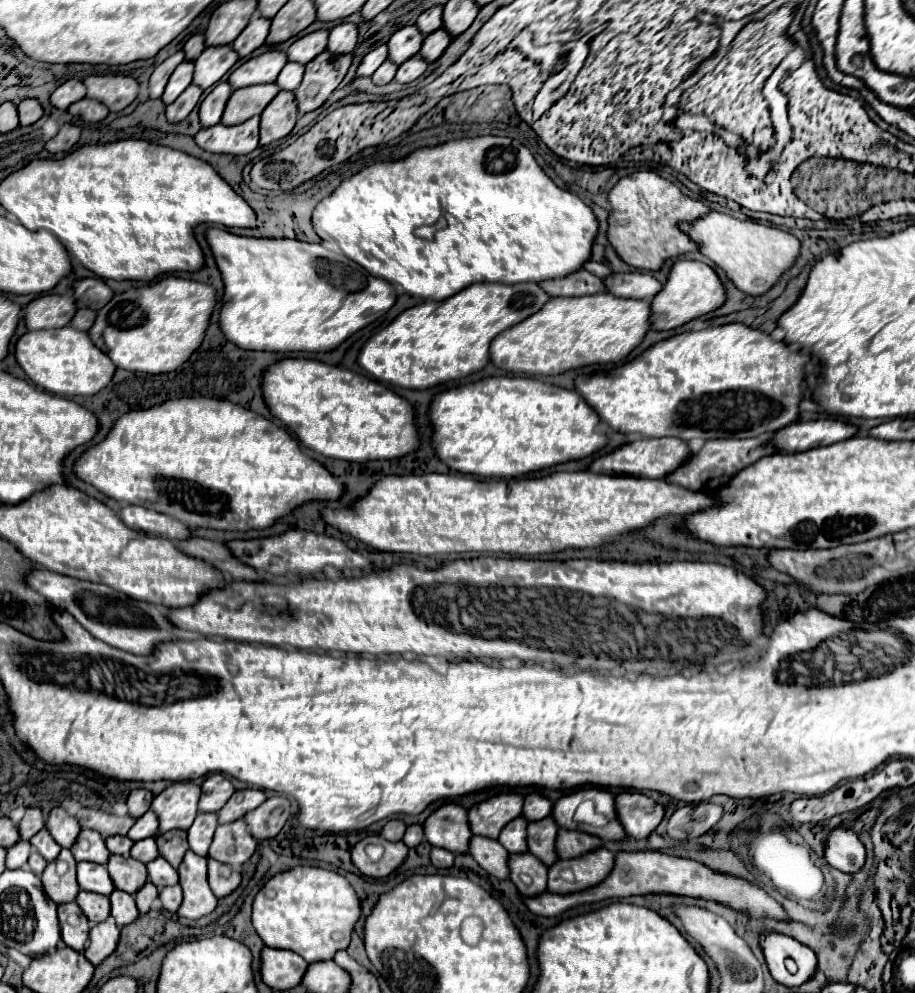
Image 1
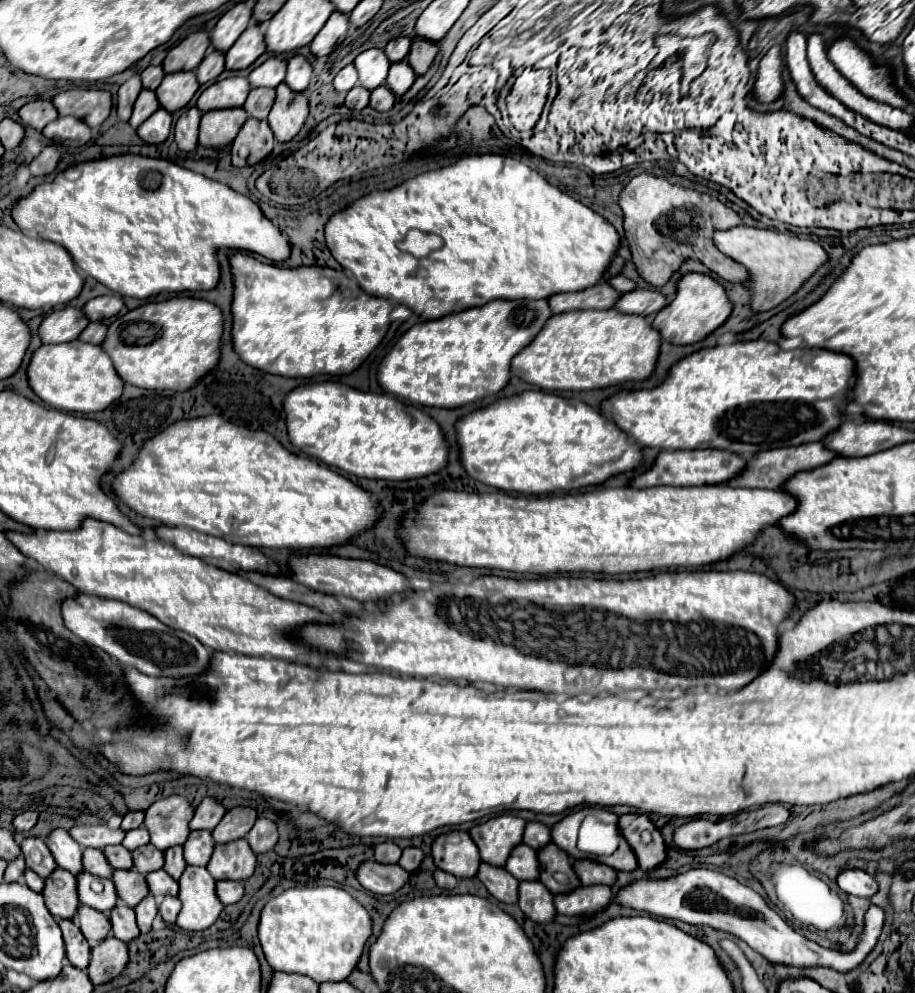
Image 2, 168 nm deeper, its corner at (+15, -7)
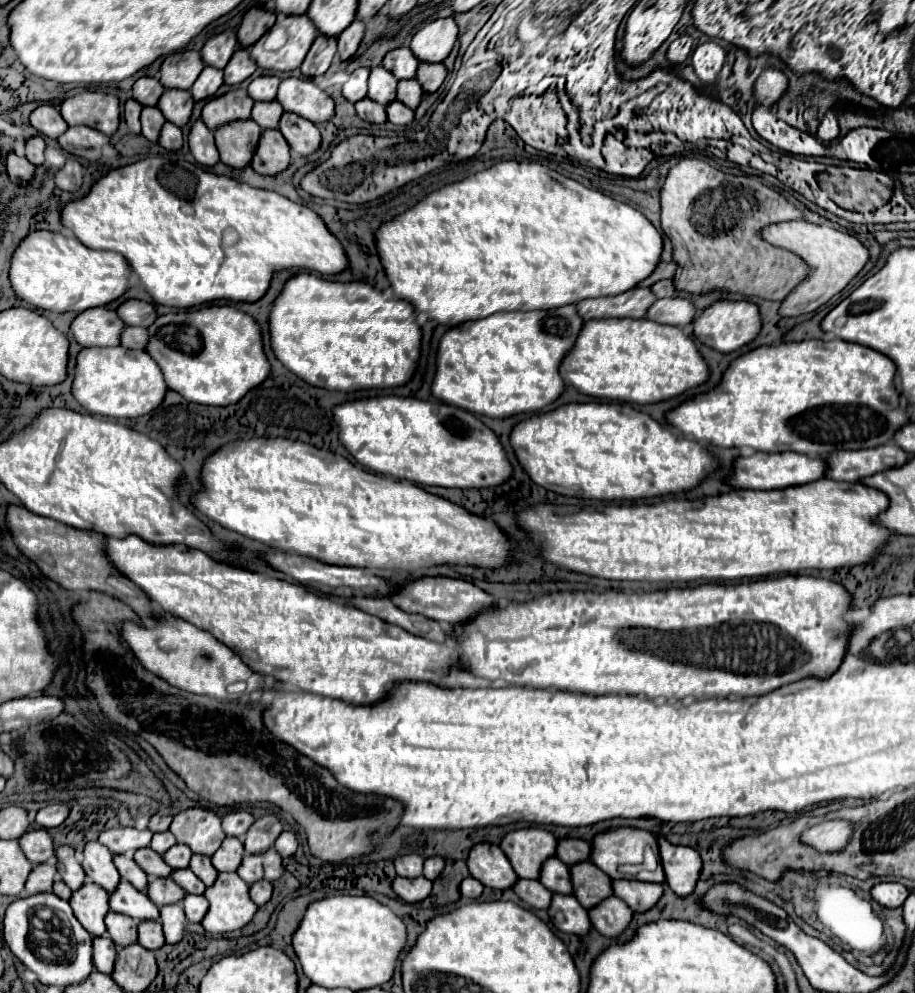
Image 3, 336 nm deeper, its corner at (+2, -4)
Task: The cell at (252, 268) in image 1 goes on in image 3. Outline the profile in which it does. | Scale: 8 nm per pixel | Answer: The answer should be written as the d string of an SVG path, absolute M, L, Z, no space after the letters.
M314 274L294 276L270 312L272 348L276 358L296 376L312 386L332 392L386 390L404 386L412 380L420 360L422 330L416 324L414 308L404 300L388 300L370 284L330 282Z

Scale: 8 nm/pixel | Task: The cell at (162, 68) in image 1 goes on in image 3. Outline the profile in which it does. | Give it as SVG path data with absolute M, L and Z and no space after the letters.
M130 98L124 108L124 118L126 118L128 130L134 134L140 134L140 112L142 112L142 106Z

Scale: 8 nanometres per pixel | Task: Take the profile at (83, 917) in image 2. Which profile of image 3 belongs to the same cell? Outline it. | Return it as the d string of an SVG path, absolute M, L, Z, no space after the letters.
M108 912L106 928L108 928L108 936L114 940L118 948L130 946L138 940L138 922L134 922L134 918L126 914Z

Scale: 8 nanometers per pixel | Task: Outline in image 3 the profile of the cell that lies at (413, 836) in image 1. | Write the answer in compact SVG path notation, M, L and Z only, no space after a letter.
M432 856L432 858L426 858L424 862L424 876L428 880L436 880L444 870L444 860L440 856Z

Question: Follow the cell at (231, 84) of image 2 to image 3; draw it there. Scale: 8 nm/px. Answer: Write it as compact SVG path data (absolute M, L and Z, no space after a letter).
M230 90L218 98L206 102L202 110L202 120L210 130L220 128L222 124L230 124L236 120L248 120L254 100L246 94L246 90Z

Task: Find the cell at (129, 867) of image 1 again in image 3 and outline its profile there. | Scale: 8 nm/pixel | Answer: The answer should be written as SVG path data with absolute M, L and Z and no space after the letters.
M152 878L148 884L148 896L158 908L162 908L166 904L180 902L186 892L172 878Z

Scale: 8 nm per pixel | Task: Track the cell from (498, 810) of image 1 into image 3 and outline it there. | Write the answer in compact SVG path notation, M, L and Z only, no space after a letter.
M538 828L508 832L500 844L516 874L520 878L530 878L530 880L540 878L540 870L546 858L556 856L556 846L558 840L550 832Z

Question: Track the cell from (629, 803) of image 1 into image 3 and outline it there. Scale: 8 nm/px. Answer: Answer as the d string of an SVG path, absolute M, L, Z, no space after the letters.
M660 838L658 842L660 842L660 858L668 886L680 898L690 896L698 884L702 870L700 854L688 846L674 846L664 838Z

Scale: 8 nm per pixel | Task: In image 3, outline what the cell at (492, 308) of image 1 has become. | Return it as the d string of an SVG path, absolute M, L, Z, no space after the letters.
M636 286L618 296L582 300L576 306L570 304L556 310L534 312L496 312L482 320L464 322L448 330L440 342L438 372L432 392L448 404L490 418L540 412L564 394L566 384L560 376L560 364L574 348L586 320L640 320L646 316L646 310L654 300L656 296L648 288Z

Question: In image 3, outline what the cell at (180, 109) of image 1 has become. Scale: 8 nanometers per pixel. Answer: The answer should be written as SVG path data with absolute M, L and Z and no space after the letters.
M166 122L160 132L160 146L166 150L180 150L182 148L182 132L178 126Z

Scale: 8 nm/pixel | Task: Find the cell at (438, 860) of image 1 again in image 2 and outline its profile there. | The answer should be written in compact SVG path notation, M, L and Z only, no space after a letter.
M435 869L433 879L435 879L435 883L437 883L441 889L453 889L453 887L457 885L457 877L453 877L453 875L449 875L449 873L441 871L441 869Z

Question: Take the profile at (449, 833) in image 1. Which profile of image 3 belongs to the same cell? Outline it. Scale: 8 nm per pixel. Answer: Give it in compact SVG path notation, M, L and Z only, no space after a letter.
M478 844L468 858L470 874L484 886L494 890L508 890L518 882L518 874L510 866L506 854L494 844Z

